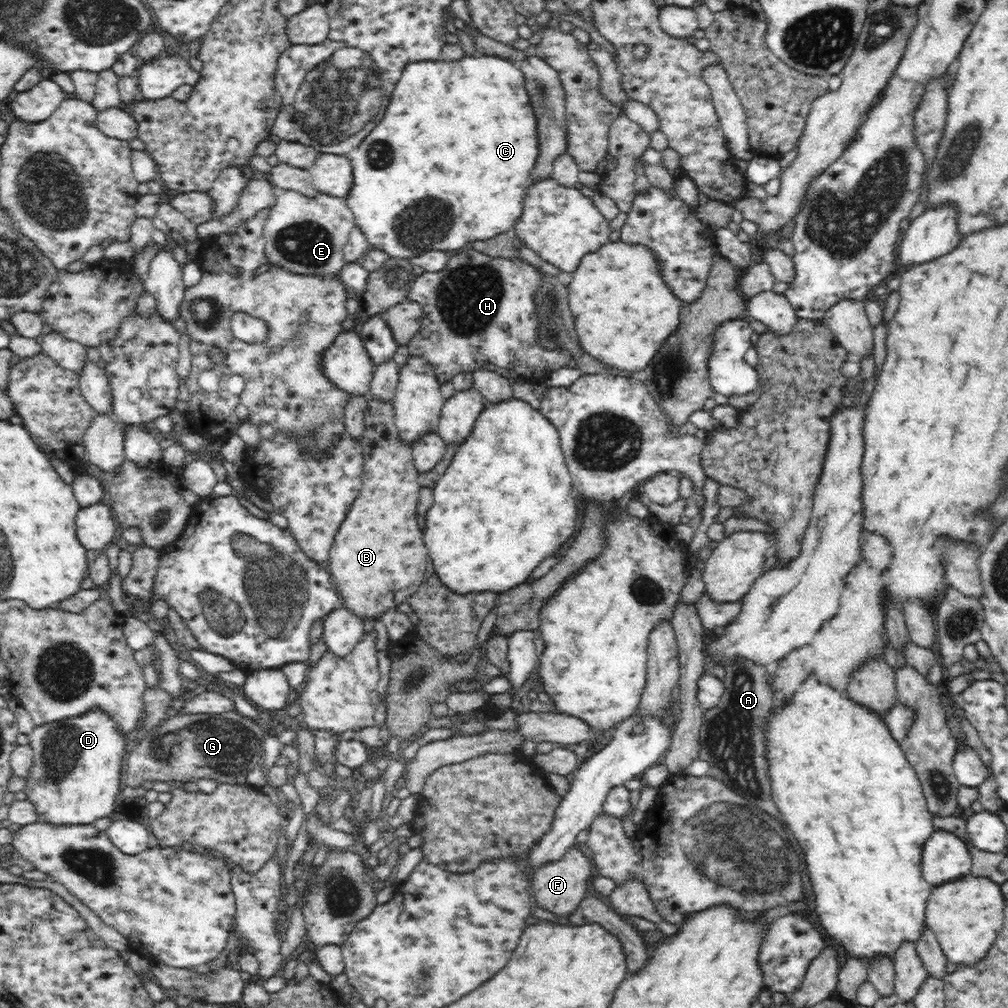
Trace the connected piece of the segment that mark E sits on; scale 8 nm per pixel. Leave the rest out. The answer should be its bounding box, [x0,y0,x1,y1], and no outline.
[263,189,355,276]

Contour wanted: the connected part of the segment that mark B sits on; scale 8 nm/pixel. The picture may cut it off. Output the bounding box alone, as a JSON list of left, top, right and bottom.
[325,398,428,621]

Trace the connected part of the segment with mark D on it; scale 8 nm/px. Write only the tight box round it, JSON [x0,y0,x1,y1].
[23,707,128,825]

